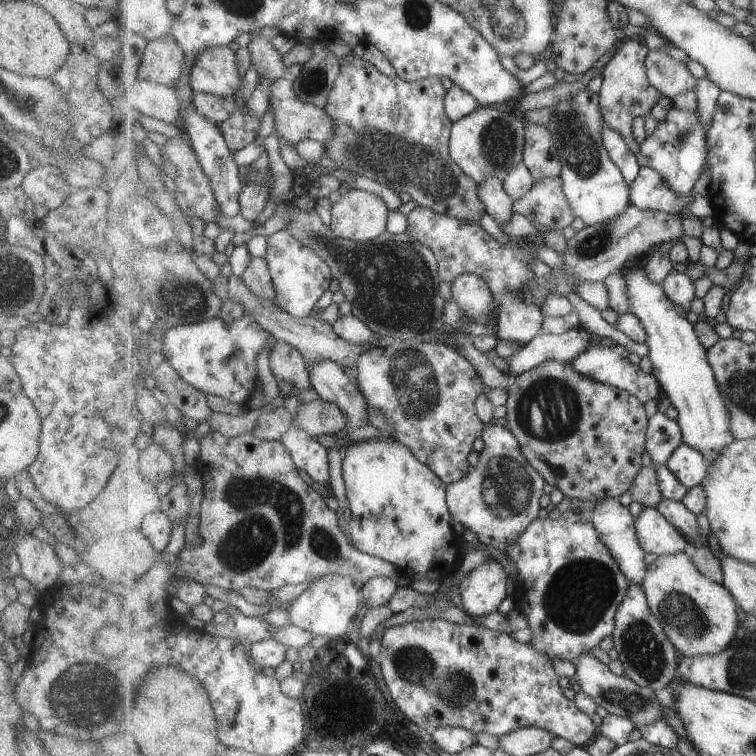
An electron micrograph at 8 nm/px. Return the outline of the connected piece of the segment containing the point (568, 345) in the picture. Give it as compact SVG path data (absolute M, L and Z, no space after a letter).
M579 326L562 334L544 333L519 350L508 363L511 378L532 370L535 366L554 359L561 363L573 363L592 346L592 334Z

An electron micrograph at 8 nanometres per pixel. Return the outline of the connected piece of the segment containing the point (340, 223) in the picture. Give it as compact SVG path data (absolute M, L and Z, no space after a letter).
M351 189L333 201L331 230L334 237L365 243L387 231L387 202L365 190Z

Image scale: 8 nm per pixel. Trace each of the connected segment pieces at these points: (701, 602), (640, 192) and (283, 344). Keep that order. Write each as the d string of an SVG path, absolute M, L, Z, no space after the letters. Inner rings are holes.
M686 552L661 555L648 566L642 587L651 611L681 657L717 655L734 644L739 626L739 606L723 583L714 582L695 567Z
M643 167L631 184L631 203L640 210L680 215L690 202L689 197L679 197L662 175L652 167Z
M279 341L270 352L270 364L274 376L292 384L295 394L312 387L310 372L305 367L305 362L301 352L286 341Z

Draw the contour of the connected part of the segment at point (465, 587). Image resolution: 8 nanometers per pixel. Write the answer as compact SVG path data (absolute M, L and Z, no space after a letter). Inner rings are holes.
M491 560L470 571L460 582L462 608L473 617L487 617L497 613L507 592L507 572L497 562Z

